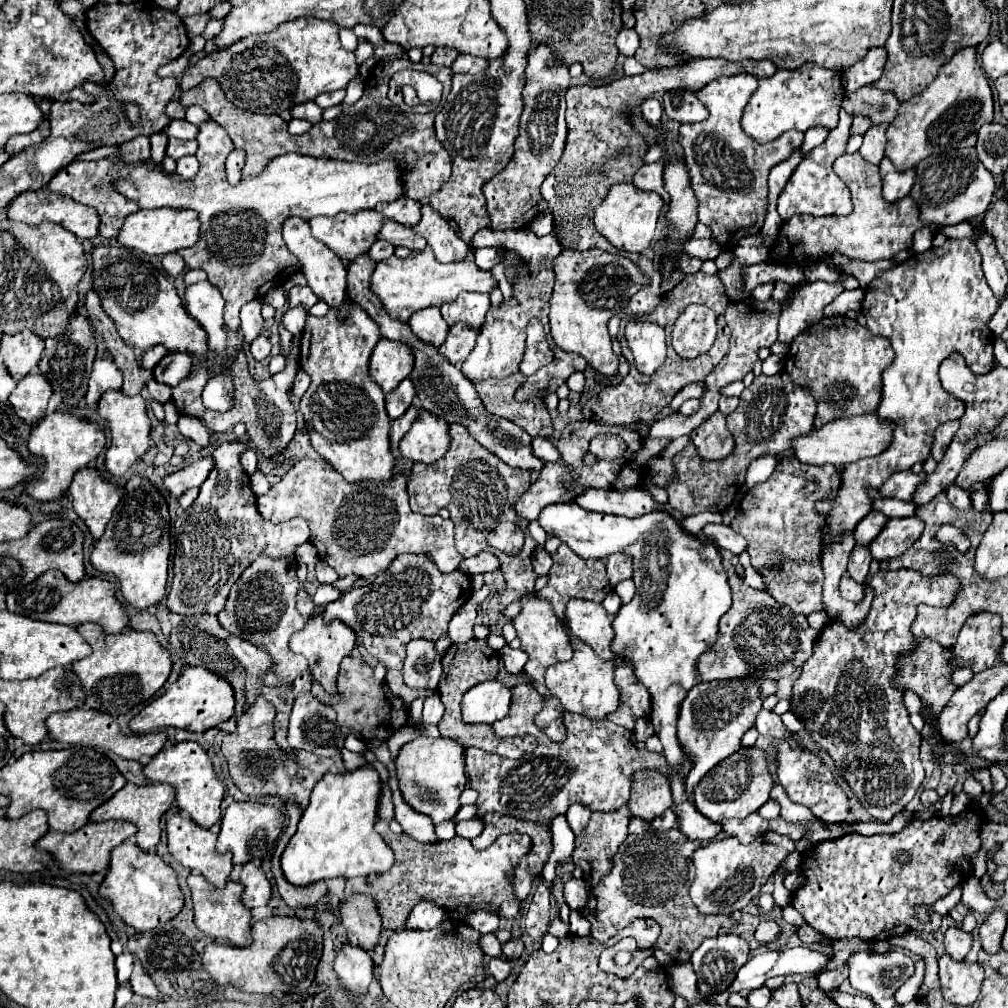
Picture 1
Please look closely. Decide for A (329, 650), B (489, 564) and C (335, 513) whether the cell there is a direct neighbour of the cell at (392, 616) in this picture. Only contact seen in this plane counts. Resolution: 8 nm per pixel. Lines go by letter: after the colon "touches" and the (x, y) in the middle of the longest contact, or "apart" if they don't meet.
A: touches (342, 622)
B: touches (464, 571)
C: touches (420, 553)

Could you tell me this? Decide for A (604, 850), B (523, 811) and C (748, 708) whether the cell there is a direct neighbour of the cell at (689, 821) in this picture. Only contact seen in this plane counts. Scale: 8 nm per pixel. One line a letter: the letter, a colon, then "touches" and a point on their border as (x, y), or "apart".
A: apart
B: touches (678, 774)
C: touches (685, 788)

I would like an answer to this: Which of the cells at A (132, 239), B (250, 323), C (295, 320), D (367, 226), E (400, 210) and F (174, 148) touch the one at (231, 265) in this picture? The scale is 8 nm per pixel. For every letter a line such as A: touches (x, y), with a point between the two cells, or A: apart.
A: touches (180, 208)
B: touches (242, 307)
C: apart
D: touches (340, 212)
E: touches (387, 202)
F: touches (197, 146)

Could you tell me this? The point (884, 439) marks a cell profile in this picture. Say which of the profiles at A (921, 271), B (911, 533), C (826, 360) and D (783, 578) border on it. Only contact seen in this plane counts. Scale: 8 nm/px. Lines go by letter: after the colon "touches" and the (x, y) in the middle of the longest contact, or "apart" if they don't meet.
A: touches (879, 452)
B: apart
C: touches (844, 417)
D: touches (815, 464)

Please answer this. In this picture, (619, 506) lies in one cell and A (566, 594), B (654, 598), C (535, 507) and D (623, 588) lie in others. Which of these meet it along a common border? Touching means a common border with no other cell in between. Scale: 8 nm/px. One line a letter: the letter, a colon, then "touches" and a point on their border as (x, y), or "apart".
A: apart
B: touches (624, 515)
C: touches (589, 488)
D: apart

